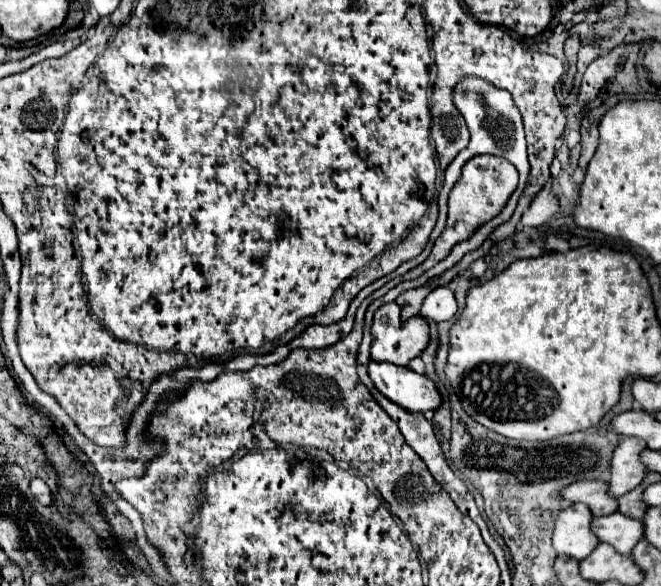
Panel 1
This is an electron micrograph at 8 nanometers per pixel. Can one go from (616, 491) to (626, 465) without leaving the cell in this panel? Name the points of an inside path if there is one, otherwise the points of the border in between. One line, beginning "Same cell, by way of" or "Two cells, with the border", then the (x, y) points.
Same cell, by way of (623, 478)

